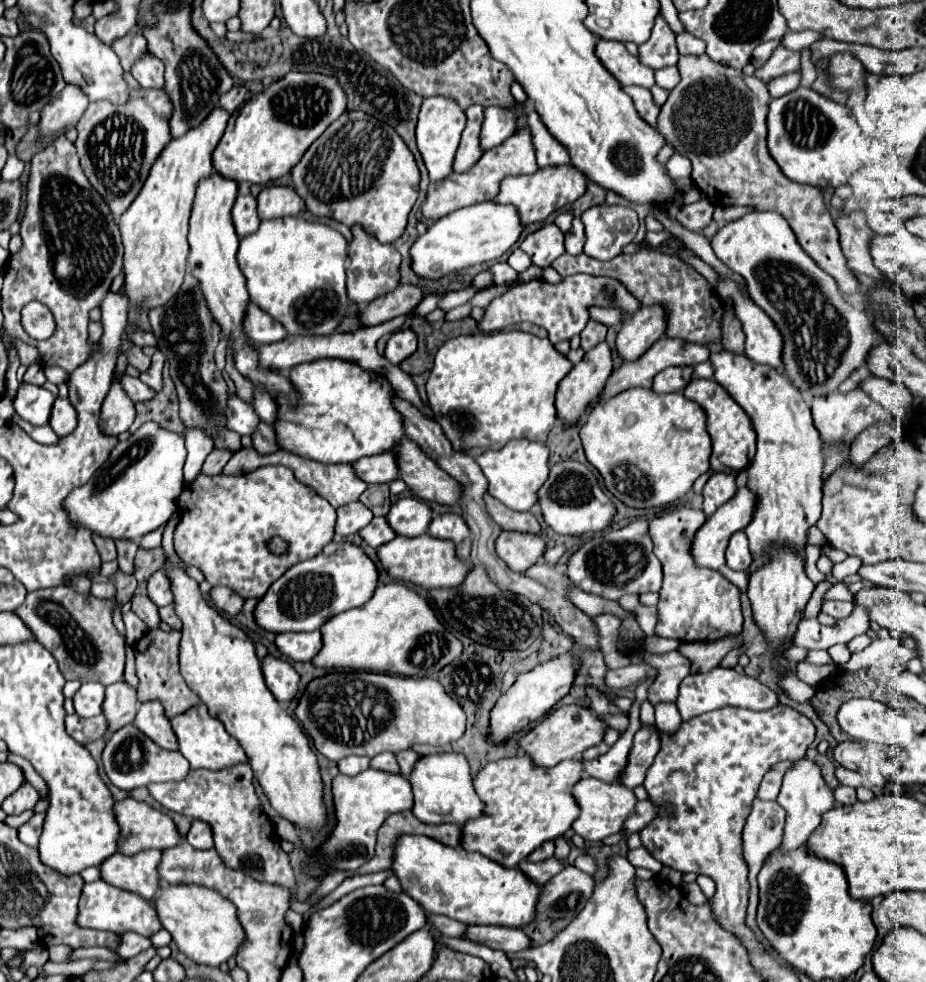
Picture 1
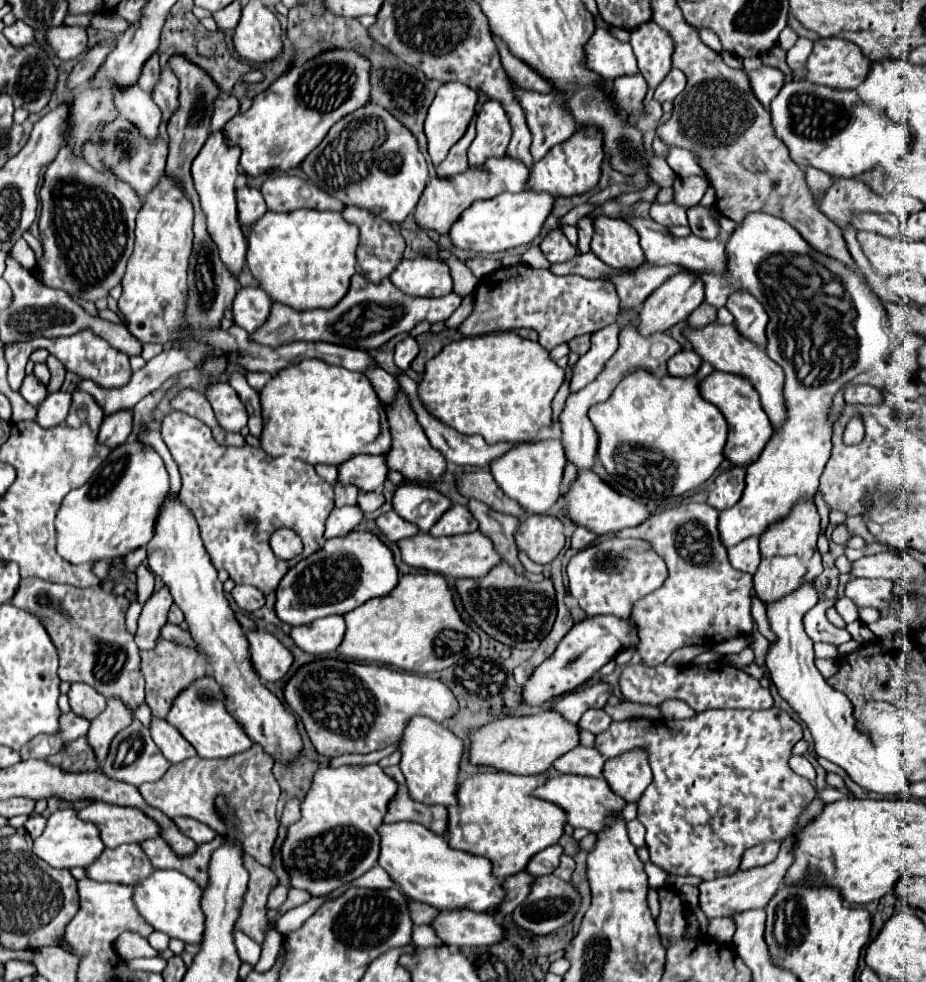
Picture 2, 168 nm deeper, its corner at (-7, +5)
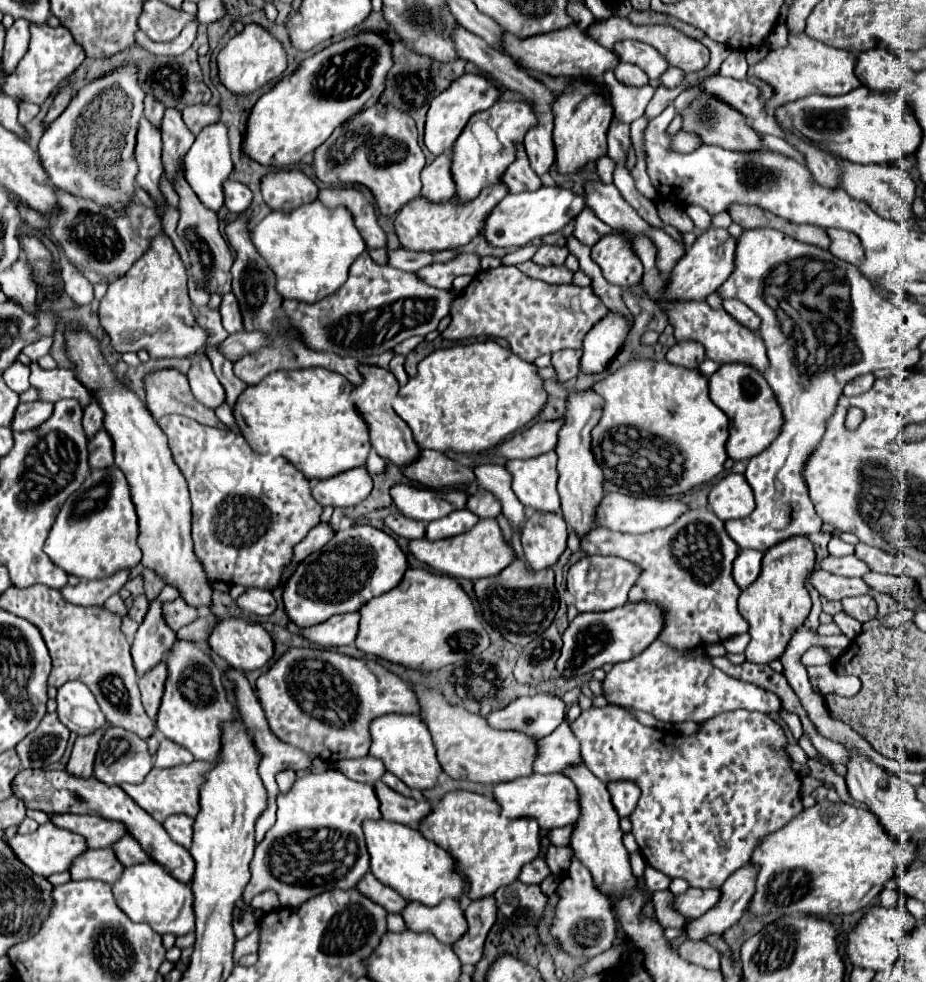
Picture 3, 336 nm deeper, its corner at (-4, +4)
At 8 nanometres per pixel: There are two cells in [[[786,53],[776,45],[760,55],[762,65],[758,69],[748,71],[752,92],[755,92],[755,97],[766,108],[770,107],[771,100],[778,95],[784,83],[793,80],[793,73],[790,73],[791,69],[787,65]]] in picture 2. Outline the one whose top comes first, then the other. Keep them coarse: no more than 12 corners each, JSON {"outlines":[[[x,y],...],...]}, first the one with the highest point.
{"outlines":[[[778,45],[760,55],[763,65],[785,73],[785,83],[793,80],[786,51]],[[762,64],[748,71],[760,104],[769,108],[785,83],[785,73]]]}

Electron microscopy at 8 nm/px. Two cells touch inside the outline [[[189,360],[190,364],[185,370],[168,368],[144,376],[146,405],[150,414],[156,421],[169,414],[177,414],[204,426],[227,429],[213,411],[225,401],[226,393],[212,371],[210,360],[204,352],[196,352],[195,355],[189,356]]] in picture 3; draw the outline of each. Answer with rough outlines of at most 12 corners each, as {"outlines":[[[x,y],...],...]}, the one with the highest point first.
{"outlines":[[[204,352],[189,356],[184,373],[193,398],[208,409],[226,393]],[[184,370],[144,376],[153,418],[177,414],[227,429],[200,405]]]}

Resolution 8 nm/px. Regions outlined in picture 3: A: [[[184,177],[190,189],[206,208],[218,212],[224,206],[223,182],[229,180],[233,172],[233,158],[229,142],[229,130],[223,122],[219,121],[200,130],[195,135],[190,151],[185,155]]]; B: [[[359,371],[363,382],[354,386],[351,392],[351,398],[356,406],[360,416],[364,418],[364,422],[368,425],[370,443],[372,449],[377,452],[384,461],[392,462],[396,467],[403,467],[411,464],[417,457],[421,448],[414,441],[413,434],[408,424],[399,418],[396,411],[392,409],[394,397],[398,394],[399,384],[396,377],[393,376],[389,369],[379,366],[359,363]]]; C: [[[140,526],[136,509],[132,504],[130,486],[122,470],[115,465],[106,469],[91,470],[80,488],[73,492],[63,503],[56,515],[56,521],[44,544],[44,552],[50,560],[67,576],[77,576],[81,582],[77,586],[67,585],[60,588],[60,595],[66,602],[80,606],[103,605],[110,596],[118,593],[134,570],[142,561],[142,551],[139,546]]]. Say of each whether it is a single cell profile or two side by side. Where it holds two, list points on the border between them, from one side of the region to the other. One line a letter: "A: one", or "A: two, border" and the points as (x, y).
A: one
B: one
C: two, border (129, 571), (127, 569), (120, 569), (109, 576), (96, 579), (81, 579)

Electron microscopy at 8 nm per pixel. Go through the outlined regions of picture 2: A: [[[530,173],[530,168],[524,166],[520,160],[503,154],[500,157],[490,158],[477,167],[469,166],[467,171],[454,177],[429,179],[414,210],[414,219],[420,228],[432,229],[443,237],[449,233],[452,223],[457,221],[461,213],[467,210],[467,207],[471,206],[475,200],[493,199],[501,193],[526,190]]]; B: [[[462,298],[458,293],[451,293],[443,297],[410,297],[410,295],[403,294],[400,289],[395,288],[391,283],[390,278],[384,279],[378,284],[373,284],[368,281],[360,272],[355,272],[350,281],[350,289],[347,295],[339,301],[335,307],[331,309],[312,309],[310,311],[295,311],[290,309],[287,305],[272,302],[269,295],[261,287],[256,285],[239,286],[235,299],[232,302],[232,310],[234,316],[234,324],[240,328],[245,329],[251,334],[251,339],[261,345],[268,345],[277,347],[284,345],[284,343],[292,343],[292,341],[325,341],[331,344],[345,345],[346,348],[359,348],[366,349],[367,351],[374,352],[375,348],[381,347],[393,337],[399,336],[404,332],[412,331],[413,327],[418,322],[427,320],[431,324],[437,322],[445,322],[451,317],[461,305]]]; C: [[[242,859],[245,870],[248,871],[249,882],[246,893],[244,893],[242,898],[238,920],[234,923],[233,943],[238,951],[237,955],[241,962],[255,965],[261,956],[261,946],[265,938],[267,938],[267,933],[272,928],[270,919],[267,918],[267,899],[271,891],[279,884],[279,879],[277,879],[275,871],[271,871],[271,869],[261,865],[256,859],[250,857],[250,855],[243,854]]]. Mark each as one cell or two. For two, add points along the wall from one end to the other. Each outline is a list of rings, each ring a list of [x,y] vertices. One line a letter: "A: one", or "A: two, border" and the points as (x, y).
A: one
B: two, border (273, 302), (266, 320), (251, 334)
C: two, border (234, 932), (241, 930), (261, 945)

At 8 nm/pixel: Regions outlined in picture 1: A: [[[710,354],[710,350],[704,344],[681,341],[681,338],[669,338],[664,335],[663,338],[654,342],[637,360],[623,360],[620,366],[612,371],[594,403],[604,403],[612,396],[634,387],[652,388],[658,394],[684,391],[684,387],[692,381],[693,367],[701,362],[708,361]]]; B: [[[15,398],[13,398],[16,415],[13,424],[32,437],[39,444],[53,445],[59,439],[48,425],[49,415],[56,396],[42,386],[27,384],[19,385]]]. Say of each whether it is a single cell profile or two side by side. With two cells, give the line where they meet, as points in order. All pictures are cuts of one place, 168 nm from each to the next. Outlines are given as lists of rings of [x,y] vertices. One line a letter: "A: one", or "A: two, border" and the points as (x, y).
A: two, border (693, 366), (674, 365), (666, 367), (653, 379), (651, 387)
B: two, border (16, 415), (37, 425), (47, 424)

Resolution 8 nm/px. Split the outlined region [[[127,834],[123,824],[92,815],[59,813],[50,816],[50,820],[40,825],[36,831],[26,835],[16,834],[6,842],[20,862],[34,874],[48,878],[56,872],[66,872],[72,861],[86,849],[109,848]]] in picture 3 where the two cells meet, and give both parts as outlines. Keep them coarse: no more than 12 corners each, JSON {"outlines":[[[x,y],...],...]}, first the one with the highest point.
{"outlines":[[[59,813],[49,822],[83,836],[87,849],[109,848],[127,834],[122,823]],[[49,821],[6,842],[43,878],[66,872],[83,836]]]}

